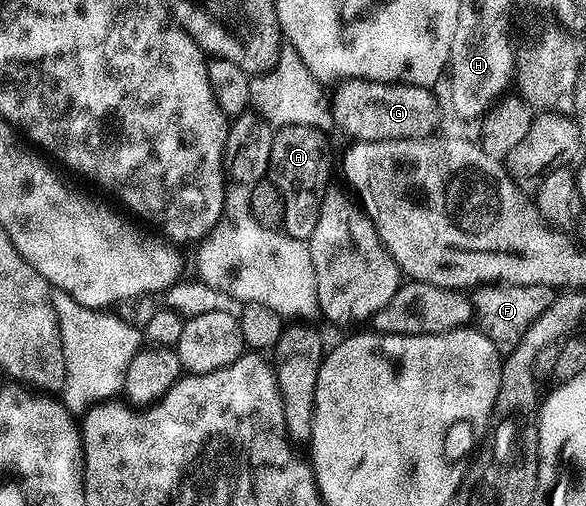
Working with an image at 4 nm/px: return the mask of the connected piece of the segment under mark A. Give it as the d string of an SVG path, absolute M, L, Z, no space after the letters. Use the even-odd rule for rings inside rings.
M286 125L275 132L272 139L272 155L270 156L270 171L268 180L280 191L284 199L284 219L281 228L292 239L300 239L309 242L312 231L316 231L316 222L320 219L320 207L326 194L331 188L330 181L330 141L323 130L316 127L304 127L303 125Z

